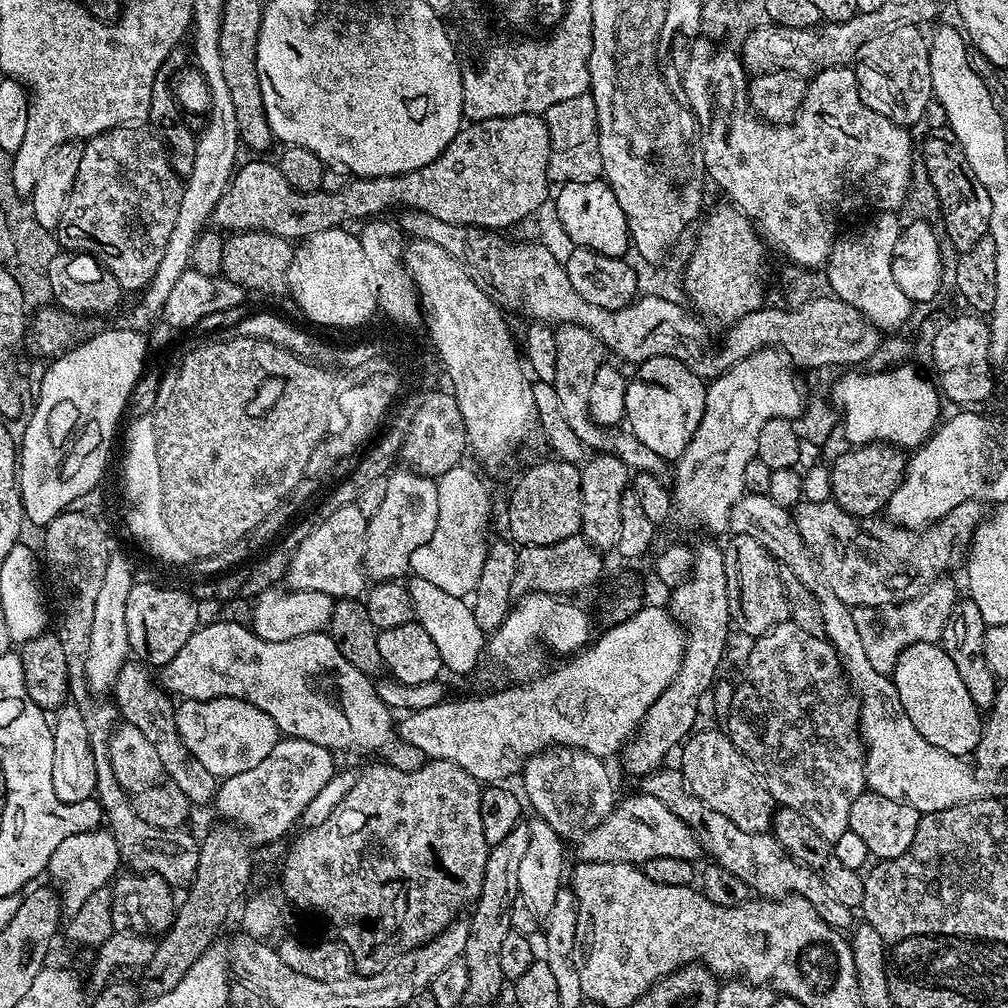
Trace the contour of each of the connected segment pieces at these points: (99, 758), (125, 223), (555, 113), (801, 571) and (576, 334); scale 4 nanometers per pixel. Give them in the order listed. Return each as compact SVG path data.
M100 698L97 704L87 705L84 708L84 721L86 722L86 734L90 734L92 753L94 754L94 770L96 771L96 795L99 807L104 809L107 819L112 819L110 831L118 842L118 854L121 865L133 872L145 872L162 878L172 885L173 889L180 890L188 886L195 878L198 870L198 858L200 845L197 837L194 838L187 830L169 831L167 834L152 825L147 825L138 818L132 805L132 797L114 778L114 770L110 766L108 757L108 739L112 736L113 728L118 724L118 713L115 703Z
M143 127L111 128L84 144L78 178L74 178L74 186L70 190L70 198L58 229L59 243L65 249L89 252L99 264L114 274L124 290L151 281L154 257L174 237L174 222L178 222L178 210L184 193L181 177L176 175L168 161L168 149L164 141L151 131L143 132L140 128Z
M591 95L566 98L543 113L548 126L548 137L552 143L552 153L548 156L548 178L553 185L563 186L570 182L590 182L599 180L604 174L604 163L598 146L598 126L596 107Z
M749 491L742 495L729 511L728 527L737 536L754 538L754 542L761 544L785 569L788 567L800 579L798 581L801 585L812 586L810 584L815 580L817 583L818 569L798 534L793 513L787 508L778 506L778 502L774 502L765 493Z
M561 323L555 329L556 349L558 350L558 366L554 385L558 399L561 402L561 411L566 422L569 423L575 439L581 444L589 444L604 454L616 456L633 473L655 472L663 473L666 468L665 461L660 459L650 446L643 444L640 439L632 435L631 431L624 430L621 436L607 436L605 429L599 424L593 424L588 414L590 402L590 386L594 386L594 374L598 374L598 366L602 362L602 345L596 335L579 323Z

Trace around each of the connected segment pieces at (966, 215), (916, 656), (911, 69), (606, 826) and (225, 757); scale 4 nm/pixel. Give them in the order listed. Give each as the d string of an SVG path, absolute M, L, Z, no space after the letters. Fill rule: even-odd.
M947 126L934 129L924 140L924 172L940 203L940 216L944 219L943 235L948 236L957 253L968 252L974 248L975 242L988 235L990 198L982 182L974 178L974 170L970 170L970 162L966 162L966 154L958 138L954 138Z
M926 642L906 646L890 678L896 684L898 698L902 698L902 706L906 706L906 714L910 714L910 720L914 722L922 738L930 742L930 746L938 750L946 750L946 754L965 758L971 757L980 747L980 736L984 732L982 712L976 707L974 698L970 696L970 690L966 690L966 682L962 682L962 674L958 674L958 666L954 666L954 658L947 647L939 643L927 644Z
M899 24L876 38L871 38L854 59L856 81L860 87L862 102L870 110L882 114L891 124L913 126L928 112L933 103L930 82L930 58L928 40L914 24Z
M637 794L617 803L616 808L594 830L583 833L576 844L581 861L619 860L637 866L650 858L682 858L695 861L698 837L692 827L672 808L667 808L658 798Z
M214 697L212 700L185 699L177 707L176 725L192 759L200 762L217 778L242 774L242 770L251 770L258 766L258 762L262 762L262 758L266 758L282 738L282 733L270 714L264 713L250 701L239 700L238 697Z

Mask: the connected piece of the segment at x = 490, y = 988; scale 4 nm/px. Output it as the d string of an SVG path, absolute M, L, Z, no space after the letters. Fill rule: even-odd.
M521 822L514 826L514 830L510 830L510 834L506 834L506 838L502 838L502 842L491 845L488 853L484 885L474 905L476 913L468 920L466 950L462 957L468 967L468 985L463 1001L465 1005L476 1004L479 1000L488 1004L499 994L500 987L505 987L502 966L496 961L496 955L498 950L502 950L502 938L506 938L506 934L512 928L514 885L518 866L526 854L526 842L530 842L530 832L527 823ZM480 956L484 956L485 962L488 963L485 968L480 968Z

